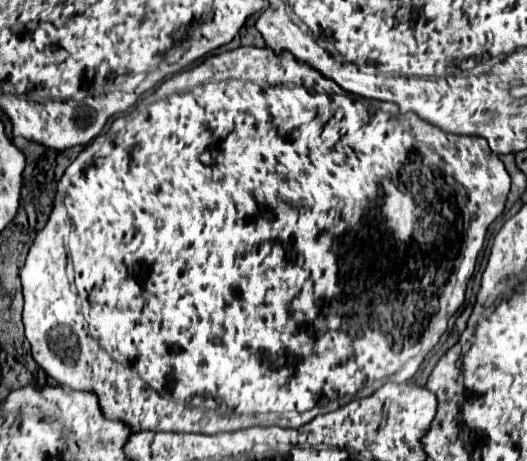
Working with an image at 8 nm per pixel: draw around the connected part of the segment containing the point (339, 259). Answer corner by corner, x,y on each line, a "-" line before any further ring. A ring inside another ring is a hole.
240,46
240,48
230,50
230,52
208,56
202,62
198,62
194,68
188,68
188,70
178,72
176,76
170,76
168,80
164,80
160,84
160,88
154,90
152,94
146,94
136,104
136,108
132,112
116,118
110,124
108,132
96,136
92,140
92,144
86,146
80,152
80,156
68,166
68,170
64,172
64,176
58,182
54,210
52,210
46,226
38,232
38,236
36,236
36,240
34,240
30,252
28,252
24,270
20,274
20,278
22,278
22,294
24,294
22,322
24,322
26,338
28,338
30,346
32,346
34,360
44,368
44,372
50,378
54,378
58,384
74,388
74,390
94,390
98,394
98,398
100,398
100,408
102,408
104,416
108,416
110,420
122,420
122,422
130,424
134,428
134,432
140,432
140,430
176,432
178,430
178,432
216,434
216,432
236,432
236,430
252,428
252,426
300,428
300,426
308,424
310,420
314,420
318,414
326,414
326,412
338,410
340,406
344,406
344,404
348,404
348,402
352,402
356,398
364,398
364,396
374,394
388,380
392,380
392,382
406,382
406,380
410,380
418,372
420,364
424,362
424,356
438,344
440,336
448,328
448,320
454,316
454,312
464,302
464,292
462,290
466,290
466,288
458,288
458,284
462,284
464,280
470,280
470,276
474,272
476,258
478,258
478,254
482,250
482,242
484,242
486,230
502,214
508,192
510,192
510,174
506,172
506,168
500,162
500,158
494,152
490,152
490,146
488,146
488,142
484,138
444,132
438,126
434,126
434,124
430,124
430,122
426,122
426,120
422,120
422,118
418,118
414,114
400,114
396,110
396,104
376,102
376,100
364,100
364,98
360,98
356,94
344,92
336,82
324,78
314,68
296,62
294,56
288,54
288,52
278,56
270,48
-
68,258
72,260
74,280
70,280
70,276
68,276

